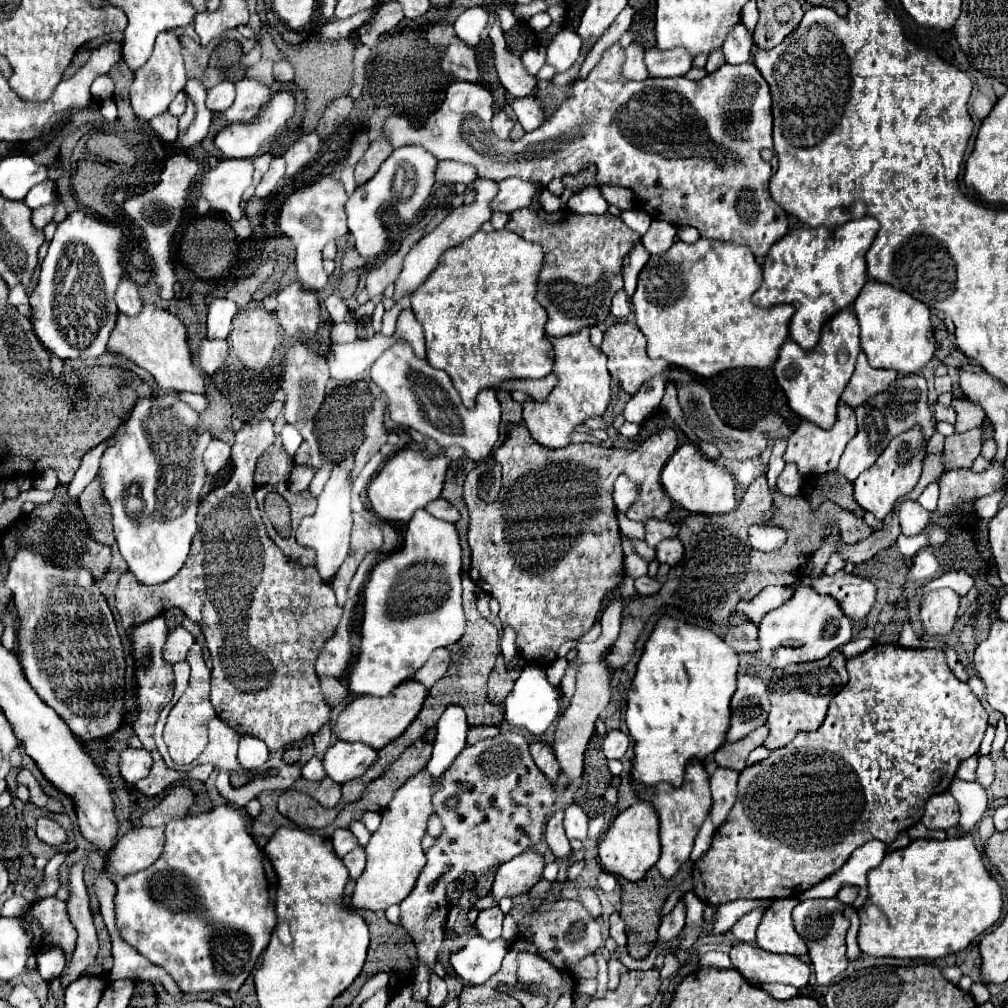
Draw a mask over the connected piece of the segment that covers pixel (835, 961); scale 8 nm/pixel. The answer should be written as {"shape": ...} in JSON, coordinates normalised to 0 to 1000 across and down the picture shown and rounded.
{"shape":[[[830,891],[799,893],[787,901],[789,923],[803,937],[803,948],[805,948],[813,976],[824,976],[824,972],[840,960],[838,927],[842,921],[842,913],[836,909],[836,903],[838,903],[838,899]]]}

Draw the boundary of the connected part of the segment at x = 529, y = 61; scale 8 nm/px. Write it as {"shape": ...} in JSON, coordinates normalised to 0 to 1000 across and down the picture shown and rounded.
{"shape":[[[535,46],[535,48],[523,50],[523,52],[517,56],[517,60],[519,60],[521,67],[523,67],[527,73],[533,73],[533,71],[537,69],[537,65],[541,63],[541,54],[543,54],[541,46]]]}

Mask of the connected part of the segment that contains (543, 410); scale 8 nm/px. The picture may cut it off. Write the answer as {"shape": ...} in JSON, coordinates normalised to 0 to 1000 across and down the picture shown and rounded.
{"shape":[[[576,325],[570,331],[545,335],[551,345],[551,369],[555,381],[549,385],[541,399],[521,399],[519,417],[529,437],[541,444],[559,444],[564,440],[564,433],[582,415],[598,413],[606,399],[606,371],[602,367],[602,353],[590,345],[584,337],[584,325]]]}

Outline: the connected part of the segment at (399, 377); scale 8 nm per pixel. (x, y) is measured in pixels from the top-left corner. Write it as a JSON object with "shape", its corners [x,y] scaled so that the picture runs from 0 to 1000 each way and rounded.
{"shape":[[[402,339],[390,341],[372,357],[372,361],[368,363],[368,377],[382,389],[386,397],[386,415],[392,421],[412,425],[432,435],[438,444],[453,440],[461,444],[467,456],[475,458],[487,452],[495,433],[497,417],[497,403],[491,387],[477,387],[473,391],[473,403],[469,407],[463,407],[457,401],[445,373],[439,367],[428,365],[424,357],[414,355],[408,343]]]}

